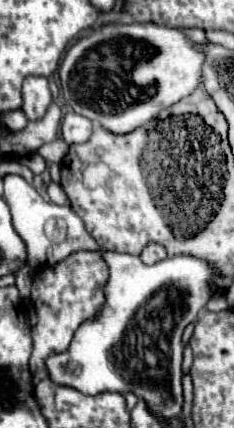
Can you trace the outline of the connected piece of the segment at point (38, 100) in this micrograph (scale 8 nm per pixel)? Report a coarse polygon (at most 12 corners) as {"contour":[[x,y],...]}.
{"contour":[[25,78],[23,112],[41,120],[51,104],[47,78]]}

